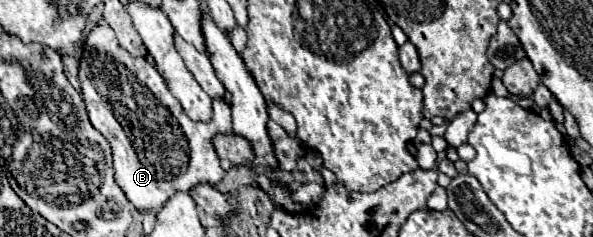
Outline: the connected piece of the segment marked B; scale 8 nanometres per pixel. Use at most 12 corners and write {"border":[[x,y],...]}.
{"border":[[105,20],[79,82],[139,212],[223,180],[231,132],[189,120],[161,74]]}

